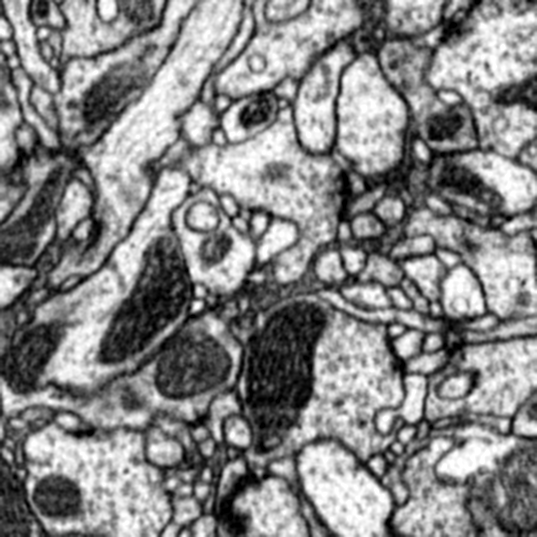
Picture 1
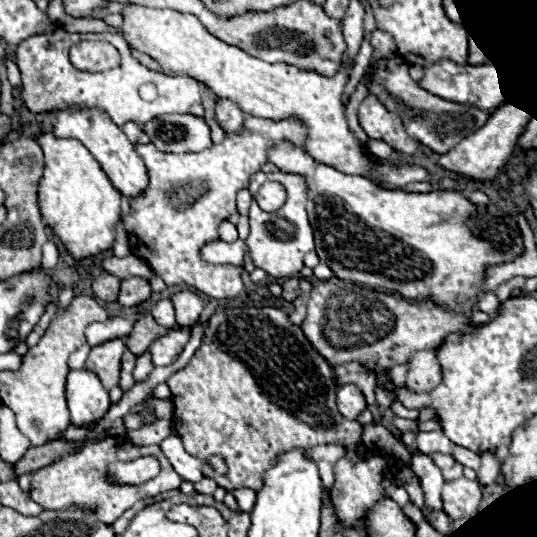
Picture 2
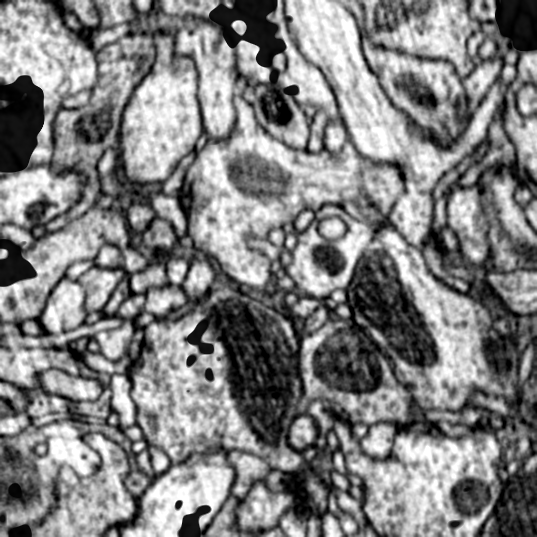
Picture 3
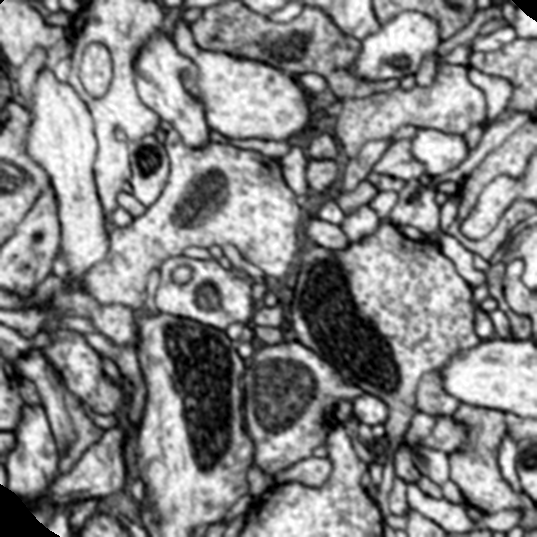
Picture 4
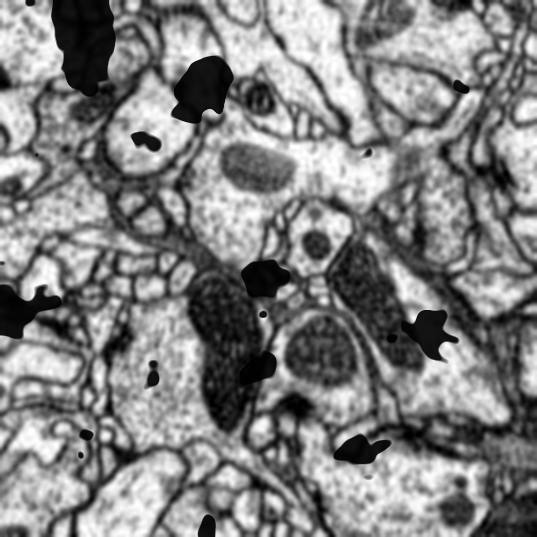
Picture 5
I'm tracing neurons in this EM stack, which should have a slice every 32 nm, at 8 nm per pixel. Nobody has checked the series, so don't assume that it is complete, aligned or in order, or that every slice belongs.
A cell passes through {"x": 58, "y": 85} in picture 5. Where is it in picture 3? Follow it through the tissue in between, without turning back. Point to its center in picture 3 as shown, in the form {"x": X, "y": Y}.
{"x": 79, "y": 100}

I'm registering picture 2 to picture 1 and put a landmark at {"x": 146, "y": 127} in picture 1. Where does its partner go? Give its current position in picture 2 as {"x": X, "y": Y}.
{"x": 275, "y": 91}

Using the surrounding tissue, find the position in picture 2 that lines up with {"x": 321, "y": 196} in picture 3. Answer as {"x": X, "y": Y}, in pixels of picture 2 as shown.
{"x": 246, "y": 173}

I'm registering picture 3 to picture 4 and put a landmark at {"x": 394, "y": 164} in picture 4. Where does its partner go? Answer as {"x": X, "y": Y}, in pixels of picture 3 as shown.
{"x": 101, "y": 287}

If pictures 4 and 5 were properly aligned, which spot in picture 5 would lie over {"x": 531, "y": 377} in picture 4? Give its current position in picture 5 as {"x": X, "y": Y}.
{"x": 118, "y": 516}

